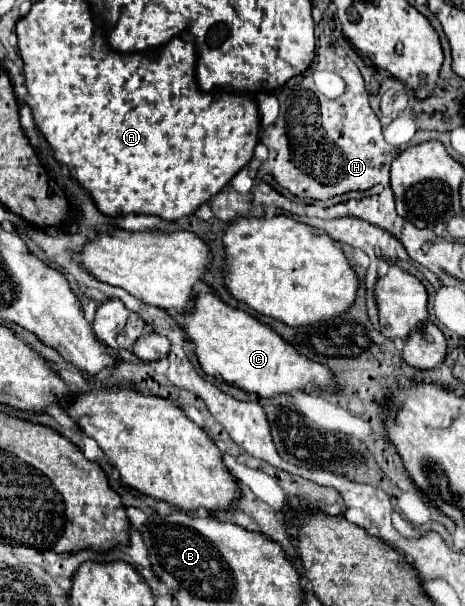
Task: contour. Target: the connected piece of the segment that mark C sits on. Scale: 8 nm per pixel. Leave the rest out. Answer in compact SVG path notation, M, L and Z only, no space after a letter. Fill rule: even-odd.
M198 293L192 305L180 313L182 331L194 345L194 355L206 375L224 379L226 383L260 397L286 395L290 391L312 391L316 385L332 393L338 391L328 375L328 367L304 359L294 347L288 347L268 325L252 315L228 307L214 293Z

